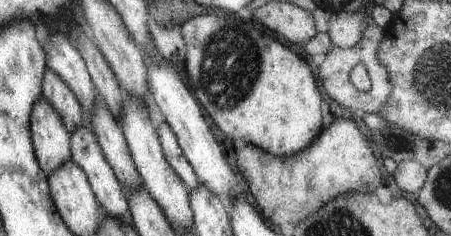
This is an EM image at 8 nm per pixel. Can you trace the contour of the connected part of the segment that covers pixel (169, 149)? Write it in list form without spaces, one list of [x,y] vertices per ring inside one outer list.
[[[165,121],[159,124],[157,128],[157,136],[160,140],[160,147],[162,148],[165,160],[175,171],[175,174],[182,180],[182,183],[186,186],[187,190],[197,187],[198,178],[196,177],[192,166],[184,157],[173,131]]]

